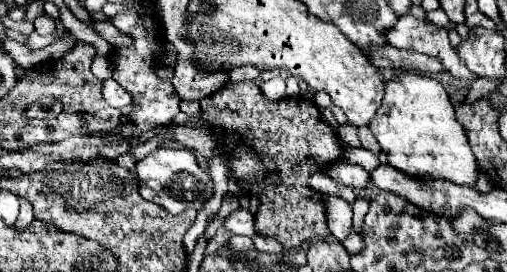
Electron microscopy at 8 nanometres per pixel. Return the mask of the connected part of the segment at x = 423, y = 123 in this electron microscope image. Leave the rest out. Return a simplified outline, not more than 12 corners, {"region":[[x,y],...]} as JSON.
{"region":[[395,74],[369,128],[389,164],[475,186],[439,80]]}

